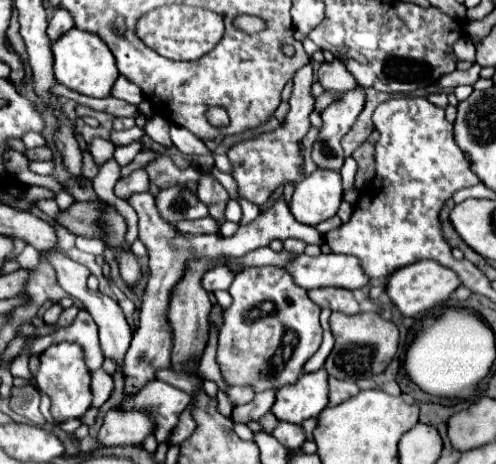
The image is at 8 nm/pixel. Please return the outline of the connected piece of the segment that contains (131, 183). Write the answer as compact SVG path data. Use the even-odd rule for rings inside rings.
M136 170L122 180L122 188L120 188L120 180L118 180L118 184L114 186L114 194L122 200L128 200L128 196L132 196L136 192L146 192L148 188L150 188L150 178L148 178L146 170Z

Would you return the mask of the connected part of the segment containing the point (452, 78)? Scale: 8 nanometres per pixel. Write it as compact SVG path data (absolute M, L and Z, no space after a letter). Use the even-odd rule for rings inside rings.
M474 62L468 70L454 70L450 74L444 74L436 84L440 88L456 88L460 84L474 84L480 78L480 66Z

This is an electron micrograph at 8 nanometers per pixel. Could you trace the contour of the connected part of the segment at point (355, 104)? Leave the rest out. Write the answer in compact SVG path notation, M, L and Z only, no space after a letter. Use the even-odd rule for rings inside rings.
M354 88L346 92L344 100L330 104L322 112L322 128L318 138L312 144L312 162L318 168L340 170L344 164L344 150L342 150L342 136L350 132L352 124L356 122L360 110L364 108L364 92L362 88Z

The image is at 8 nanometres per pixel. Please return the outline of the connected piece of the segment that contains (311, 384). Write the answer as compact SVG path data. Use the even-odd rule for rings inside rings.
M322 368L312 374L302 374L292 386L284 386L276 392L276 404L272 412L278 420L302 424L308 418L316 418L328 406L328 372Z

